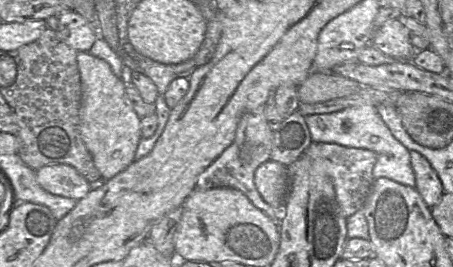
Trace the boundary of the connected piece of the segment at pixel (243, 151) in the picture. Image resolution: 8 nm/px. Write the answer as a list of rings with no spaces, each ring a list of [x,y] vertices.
[[[265,106],[245,113],[236,129],[233,142],[197,178],[196,188],[234,188],[242,192],[251,203],[279,224],[279,211],[266,203],[254,185],[254,173],[259,165],[270,160],[273,132],[267,124]]]

